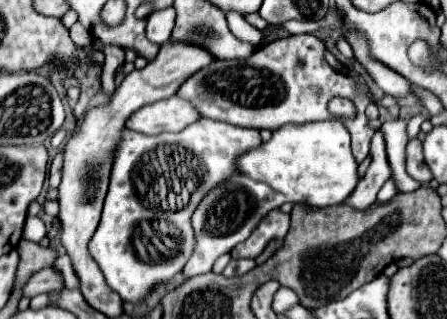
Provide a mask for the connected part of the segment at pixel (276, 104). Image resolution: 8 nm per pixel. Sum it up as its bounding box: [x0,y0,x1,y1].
[177,35,375,163]

